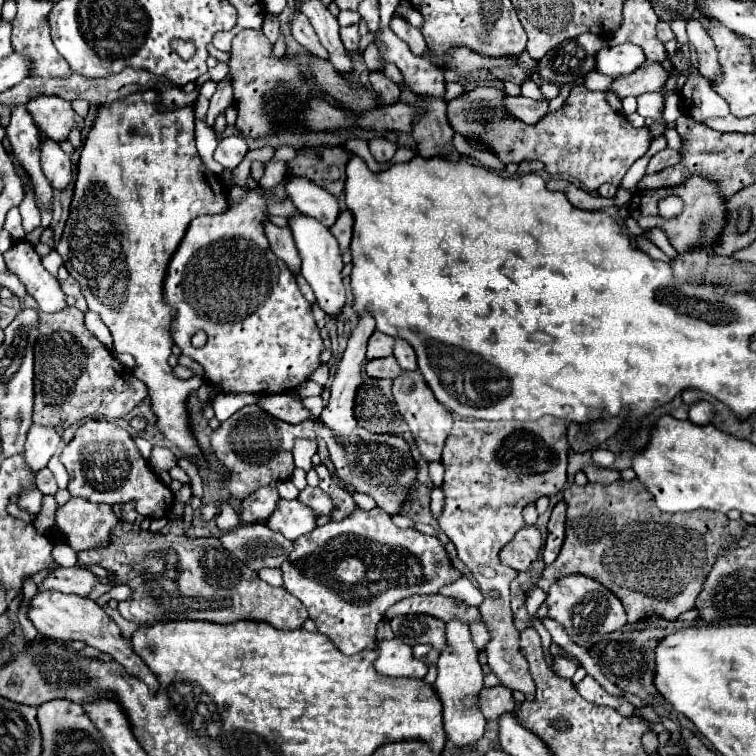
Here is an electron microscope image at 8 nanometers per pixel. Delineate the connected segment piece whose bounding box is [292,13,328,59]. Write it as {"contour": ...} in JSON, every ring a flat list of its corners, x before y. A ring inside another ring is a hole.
{"contour":[[300,13,292,15,292,35,306,51,314,53,320,59,328,59,328,51,322,47,320,39,318,39,314,27,310,25,310,21,306,19,306,15,300,15]]}

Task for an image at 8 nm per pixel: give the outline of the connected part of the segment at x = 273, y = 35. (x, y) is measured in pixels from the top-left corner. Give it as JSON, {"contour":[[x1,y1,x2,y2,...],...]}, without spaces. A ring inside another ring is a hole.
{"contour":[[266,15,264,25,262,25,262,31,264,31,264,35,270,39,270,43,276,43,276,39,278,39,278,35,280,35,280,29,278,29,278,17]]}

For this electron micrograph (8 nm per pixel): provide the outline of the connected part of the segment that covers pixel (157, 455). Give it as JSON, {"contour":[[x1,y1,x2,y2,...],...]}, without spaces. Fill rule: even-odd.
{"contour":[[154,447,150,461,152,461,152,467,166,469,166,471,170,471,178,463,176,455,170,449,164,449,164,447]]}

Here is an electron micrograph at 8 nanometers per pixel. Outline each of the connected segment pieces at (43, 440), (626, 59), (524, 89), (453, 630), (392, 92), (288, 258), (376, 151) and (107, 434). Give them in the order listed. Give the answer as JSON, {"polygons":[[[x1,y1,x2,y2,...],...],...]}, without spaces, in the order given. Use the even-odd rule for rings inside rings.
{"polygons":[[[32,425,32,429,28,431,26,451,24,451,24,459,32,475,36,475,40,469,48,465,50,457,56,453,58,443,60,443,60,435,52,427]],[[626,43,626,45,602,49,598,53,596,71,604,73,604,75,620,77,620,75,628,75,628,73,636,71,638,67,642,67,644,61,646,61,646,55,644,55,642,47]],[[531,79,526,80,521,85,521,95,532,98,534,100,544,99,544,96,542,95,539,86,536,85]],[[452,619,446,623,446,649,438,659,438,679,434,683,436,693,444,705,444,729,456,749,474,747,486,727,486,719,478,709,478,693,482,689,482,665,478,663,478,649,472,643,470,629,464,621]],[[370,73,370,83,372,83,374,93,378,95,380,107,392,105,400,99,400,89,390,79,386,79,384,73]],[[266,223,264,227,266,227,266,237,268,237,270,245,272,245,274,255,276,255,278,259,282,259,294,275,298,275,298,273,300,273,300,263,302,263,302,259,300,259,300,255,298,255,296,245,294,245,292,231,290,231,288,227,282,229,282,227,276,227,276,225,272,225,272,223]],[[372,139,372,141,370,141,370,153,372,153,372,157,374,157,378,163,390,161,390,159,394,157,396,149,398,149,396,143,390,143,390,141,386,141,386,139]],[[90,419,78,427,74,439,62,449,60,463,70,475,68,491,72,497,82,497,90,503,134,503,134,509,152,519,166,517,172,511,174,495,172,491,152,475,150,465,142,459,136,449,134,439,116,423]]]}

